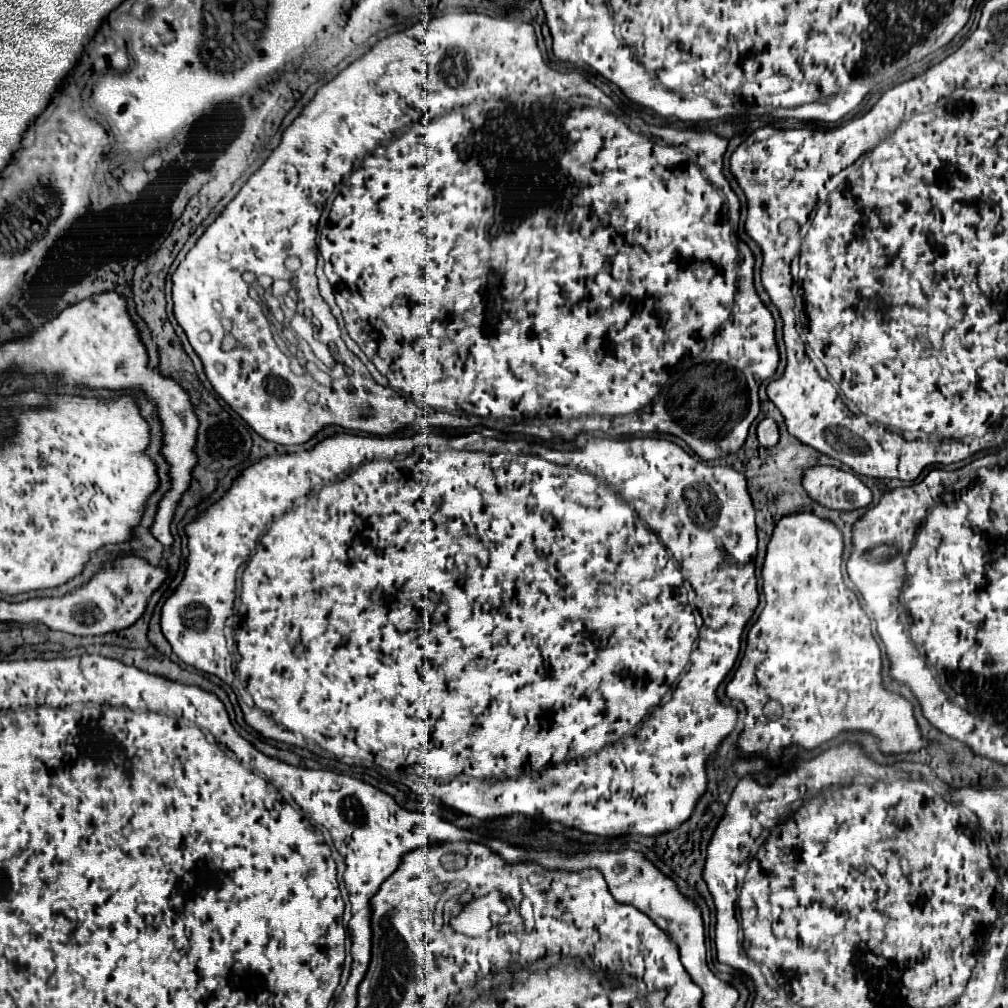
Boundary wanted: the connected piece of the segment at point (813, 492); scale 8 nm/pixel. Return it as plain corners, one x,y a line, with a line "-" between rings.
836,466
806,468
802,486
812,500
834,510
854,510
872,502
868,486
856,474

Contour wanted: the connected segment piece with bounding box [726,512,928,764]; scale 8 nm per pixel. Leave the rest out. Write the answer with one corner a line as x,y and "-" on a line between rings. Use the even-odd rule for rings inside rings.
790,514
776,524
762,568
763,594
767,603
756,624
748,632
744,658
726,688
726,694
734,700
740,698
748,710
744,730
738,738
738,750
742,756
764,756
778,764
780,750
784,746
798,744
806,750
812,750
838,736
842,730
874,732
880,740
882,752
886,754
920,750
928,744
920,736
912,704
902,696
882,688
880,648
870,632
870,618
860,608
860,604
856,604
856,594
845,583
842,586
842,552
842,532
832,522
816,518
814,514
-
798,698
804,698
804,710
796,706
-
770,702
780,704
778,716
766,714
766,706

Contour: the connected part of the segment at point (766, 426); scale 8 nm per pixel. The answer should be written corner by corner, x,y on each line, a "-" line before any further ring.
770,418
762,420
762,422
758,424
758,428
756,428
756,436
758,436
758,442
760,442
764,448
776,446
776,444
778,444
778,438
780,438
776,422
770,420

